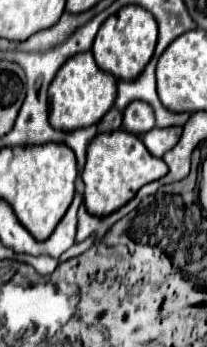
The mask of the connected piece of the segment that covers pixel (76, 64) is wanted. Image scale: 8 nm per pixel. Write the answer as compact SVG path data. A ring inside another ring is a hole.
M91 52L71 56L55 74L49 86L49 122L57 130L77 130L97 124L113 106L117 94L115 76L101 72Z

